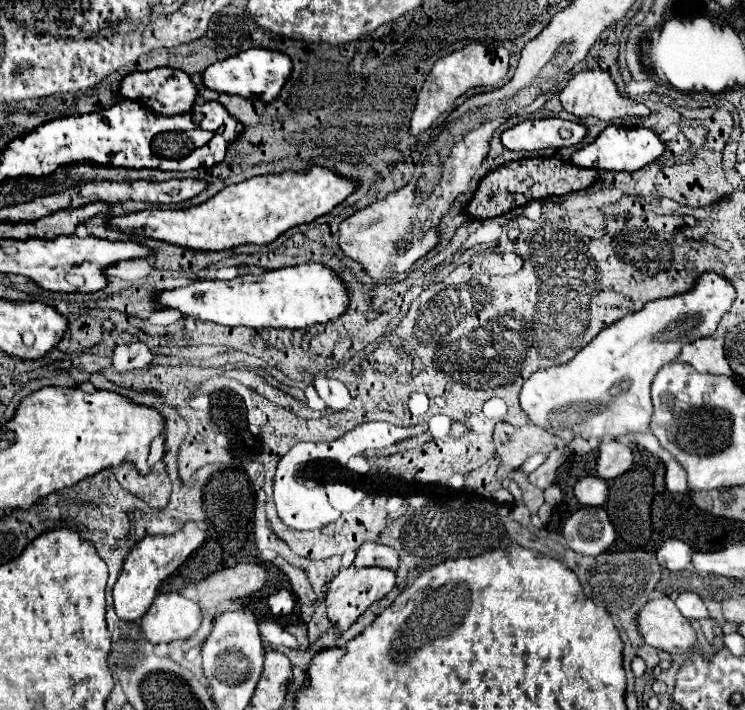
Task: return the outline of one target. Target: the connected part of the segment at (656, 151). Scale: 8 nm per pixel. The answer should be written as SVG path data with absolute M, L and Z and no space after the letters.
M608 125L594 143L582 147L570 157L570 163L576 167L596 169L596 171L636 171L644 165L656 161L664 153L666 145L658 139L658 135L644 127L616 127Z

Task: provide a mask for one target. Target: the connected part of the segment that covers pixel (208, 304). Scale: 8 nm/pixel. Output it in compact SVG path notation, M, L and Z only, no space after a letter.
M304 263L296 267L282 267L276 271L266 271L262 275L242 275L232 281L196 281L188 287L178 287L170 291L162 291L158 295L158 303L162 307L180 309L188 317L196 317L202 321L212 321L220 325L246 325L256 329L304 329L318 323L330 323L348 311L348 287L340 279L336 271L322 263Z

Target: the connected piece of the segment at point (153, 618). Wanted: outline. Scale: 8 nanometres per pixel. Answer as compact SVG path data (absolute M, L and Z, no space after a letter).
M158 595L142 617L140 631L152 645L188 639L200 627L198 605L184 605L180 595Z

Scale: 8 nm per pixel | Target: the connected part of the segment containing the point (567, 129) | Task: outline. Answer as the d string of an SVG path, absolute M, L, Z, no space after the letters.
M534 119L522 121L500 135L500 141L510 151L540 151L570 147L584 139L586 129L580 123L564 119Z

